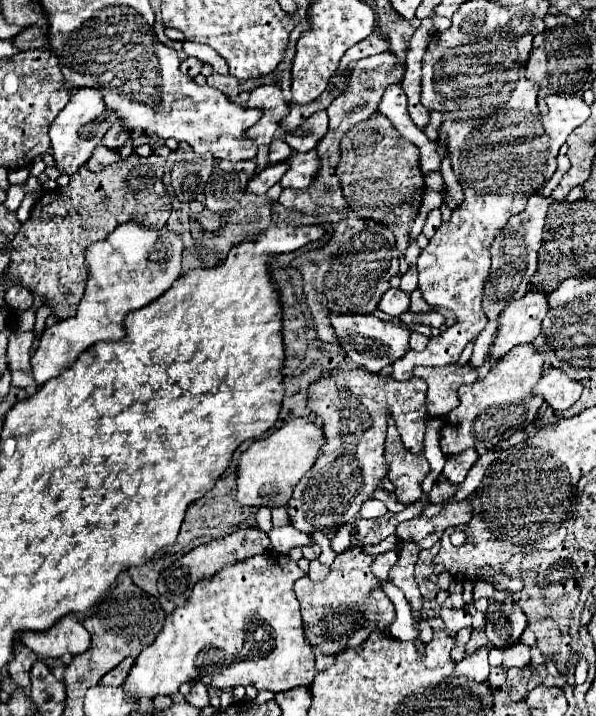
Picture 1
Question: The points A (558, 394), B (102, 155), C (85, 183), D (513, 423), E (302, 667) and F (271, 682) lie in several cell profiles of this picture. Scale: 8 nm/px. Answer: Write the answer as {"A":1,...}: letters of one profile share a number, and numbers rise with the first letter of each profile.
{"A":1,"B":2,"C":3,"D":4,"E":5,"F":5}

